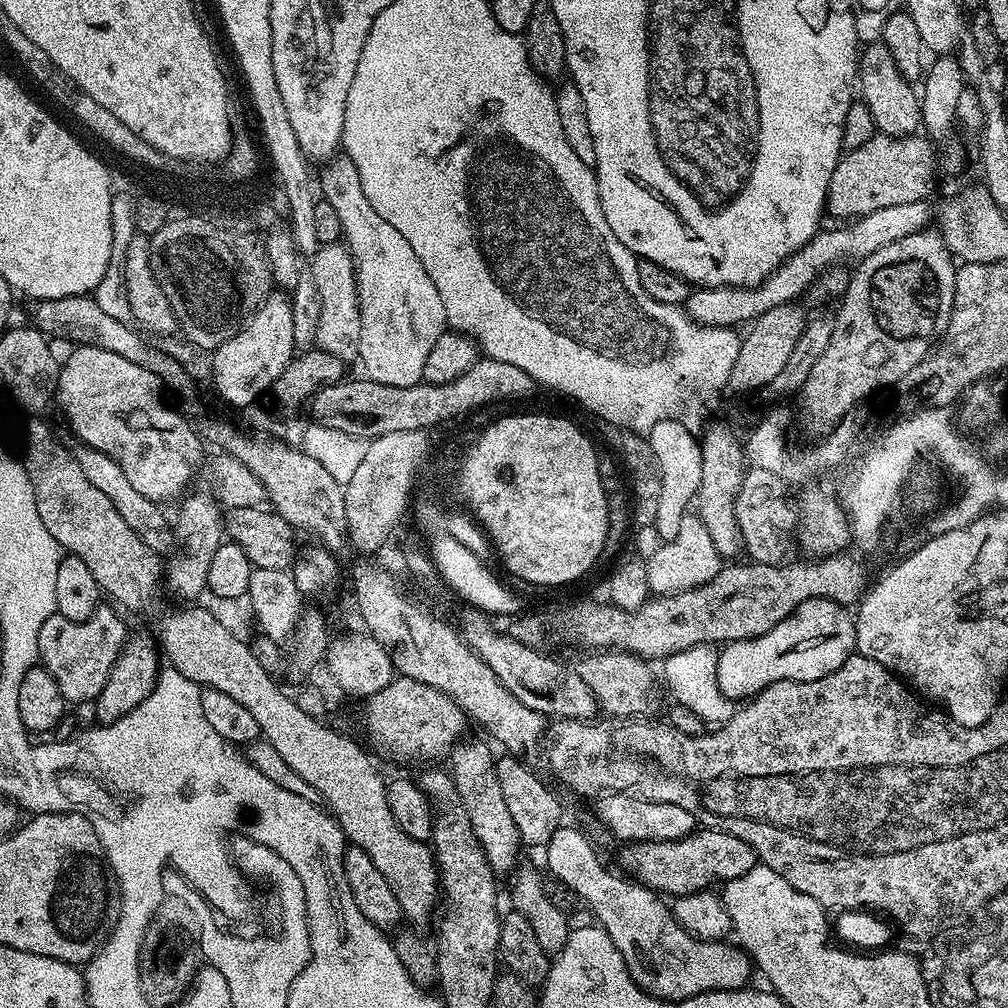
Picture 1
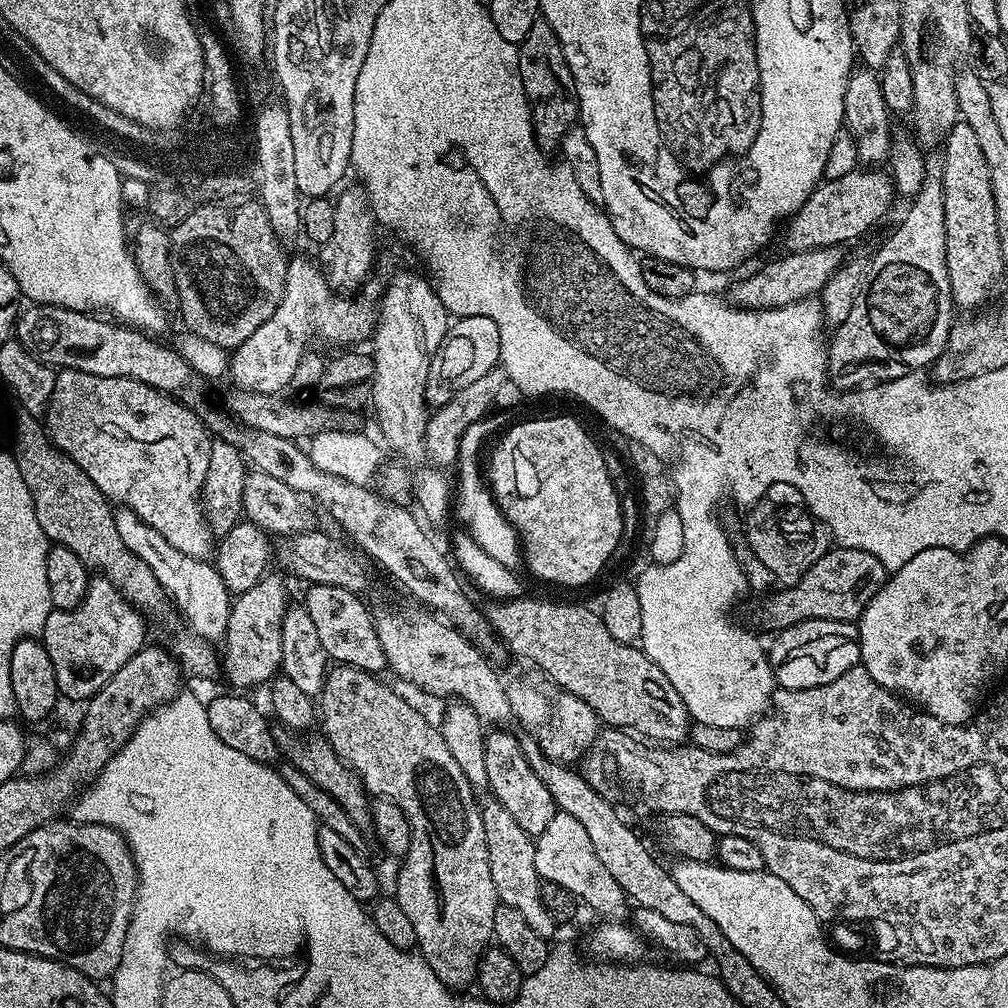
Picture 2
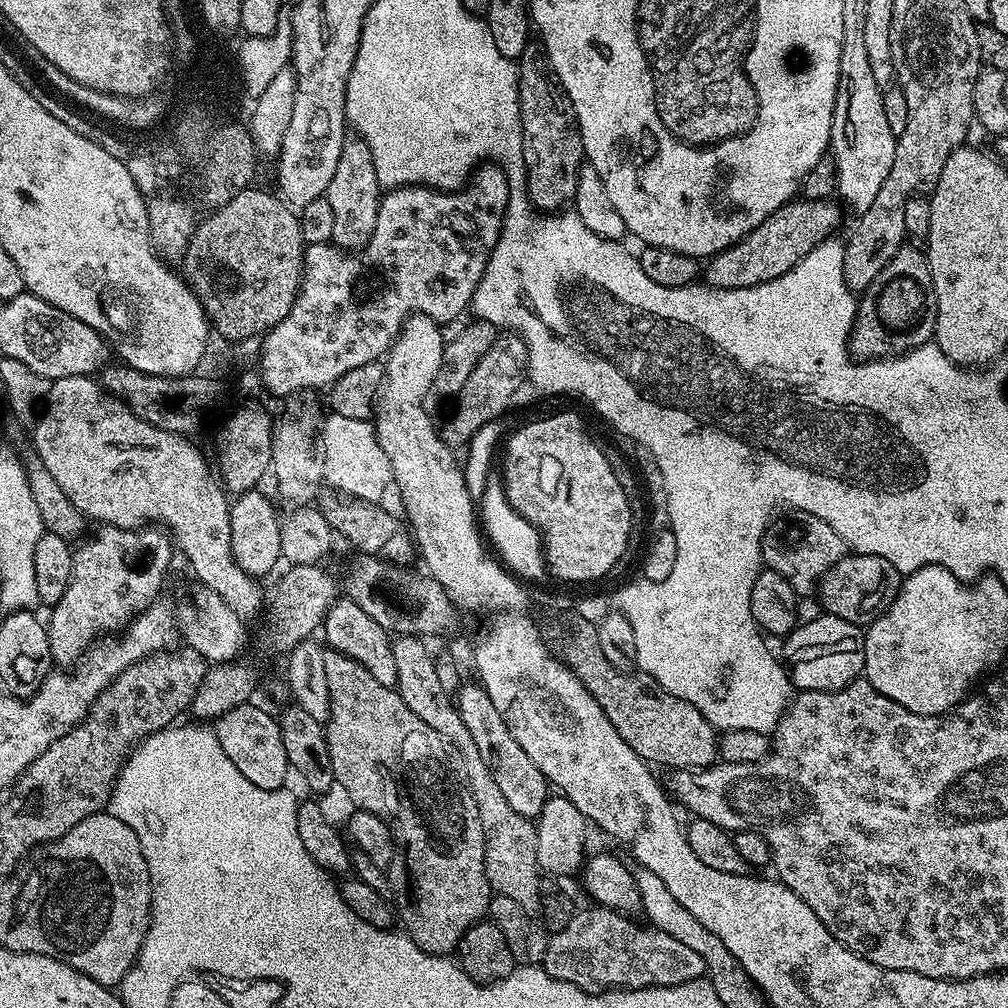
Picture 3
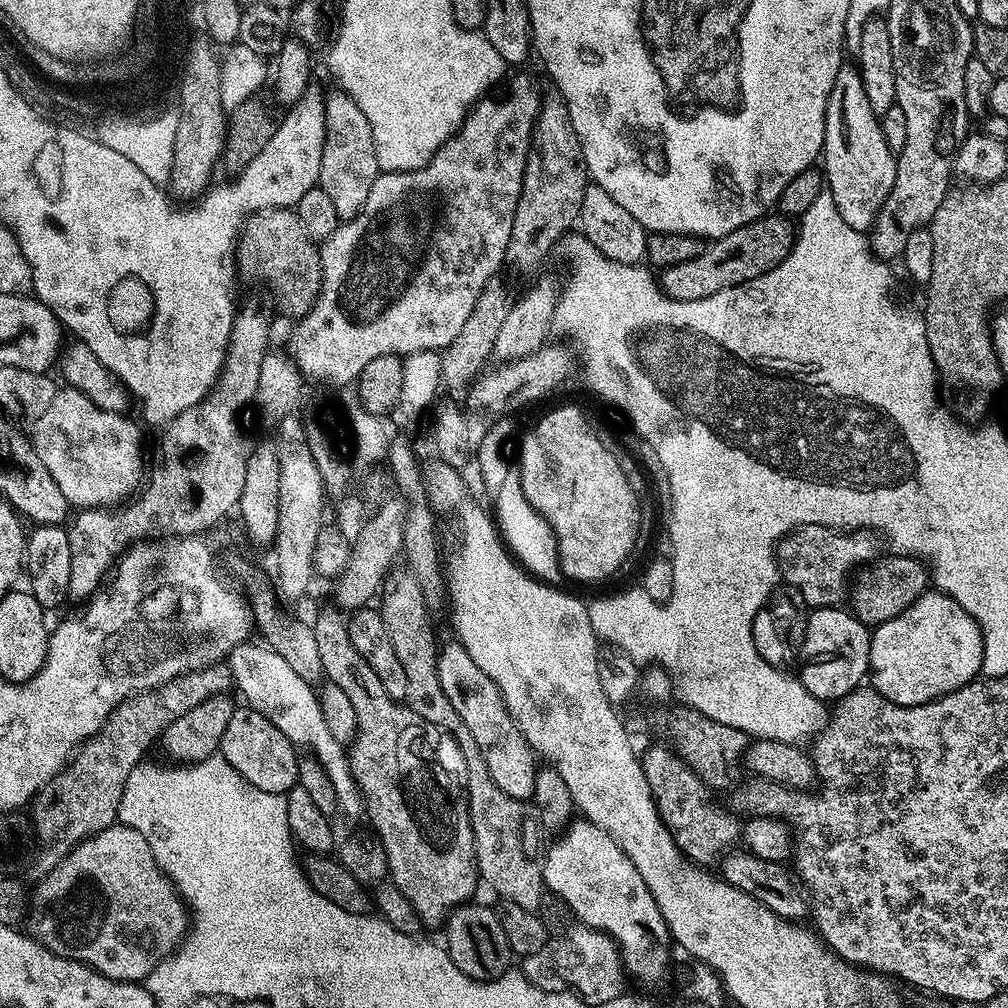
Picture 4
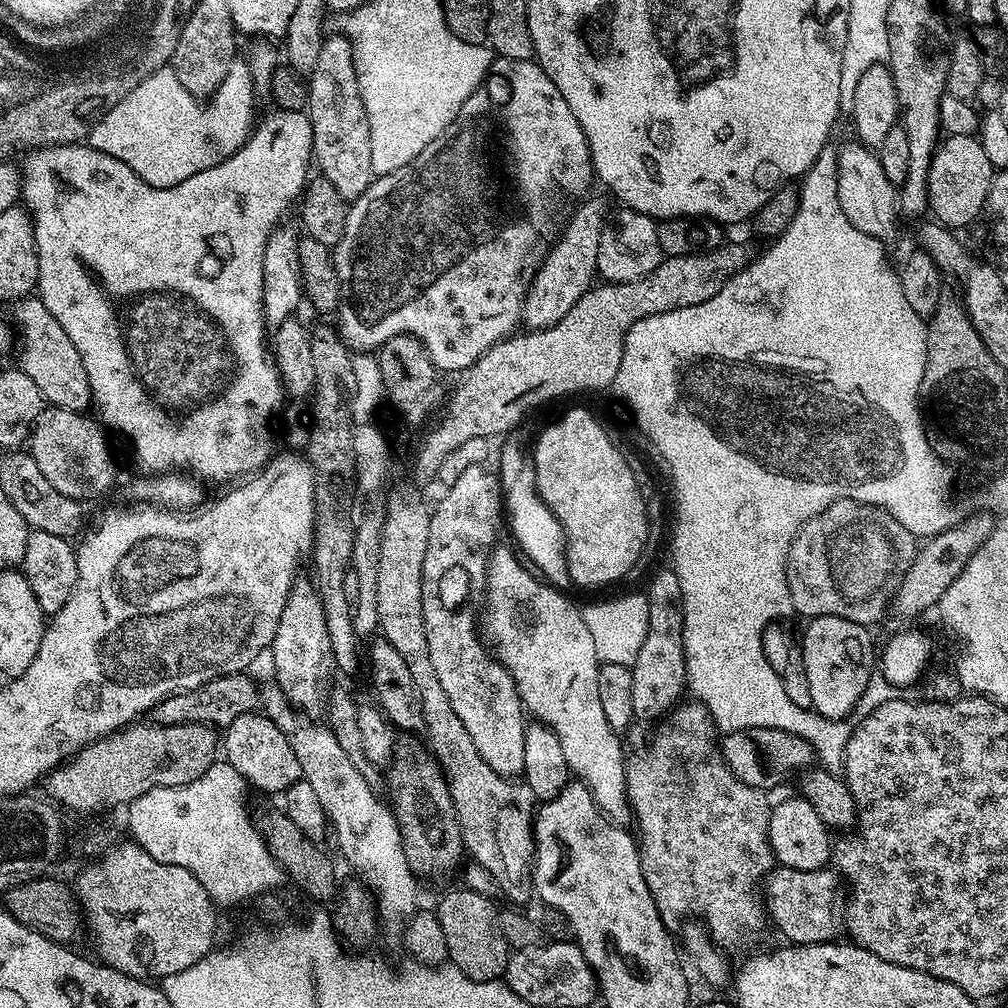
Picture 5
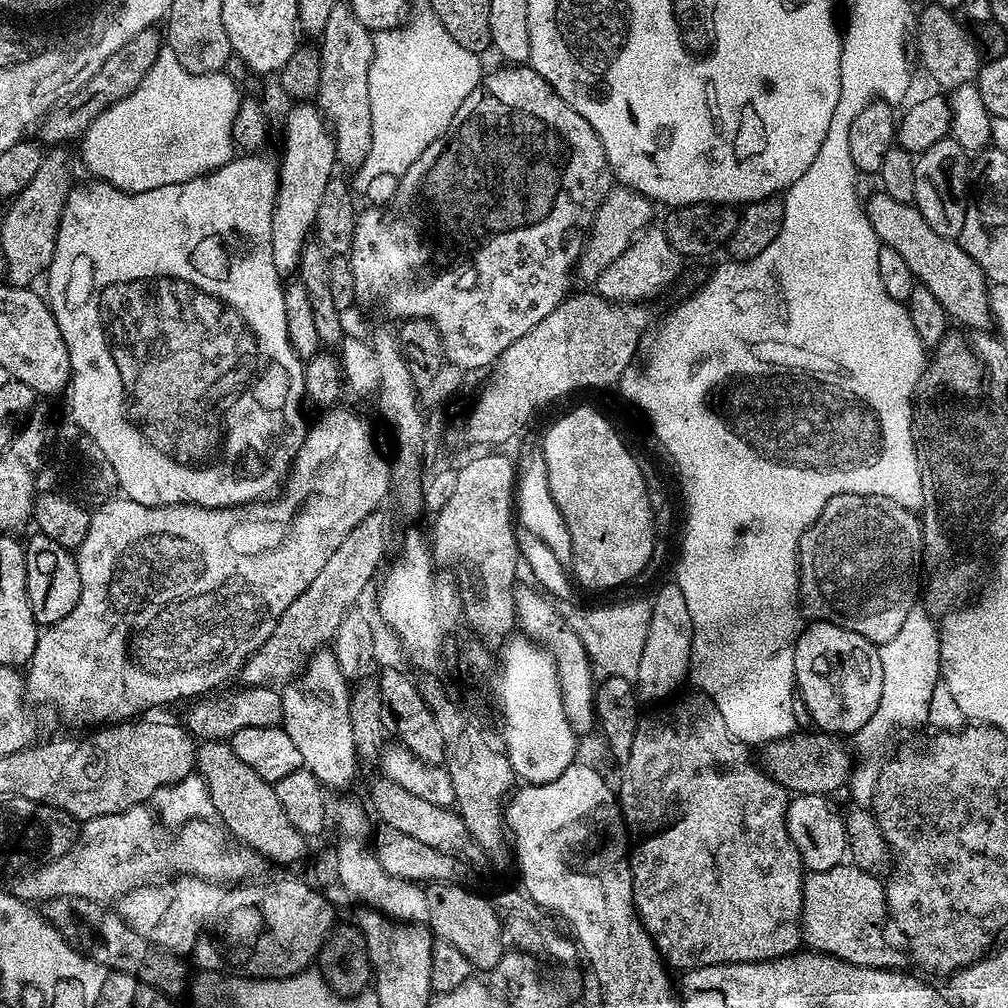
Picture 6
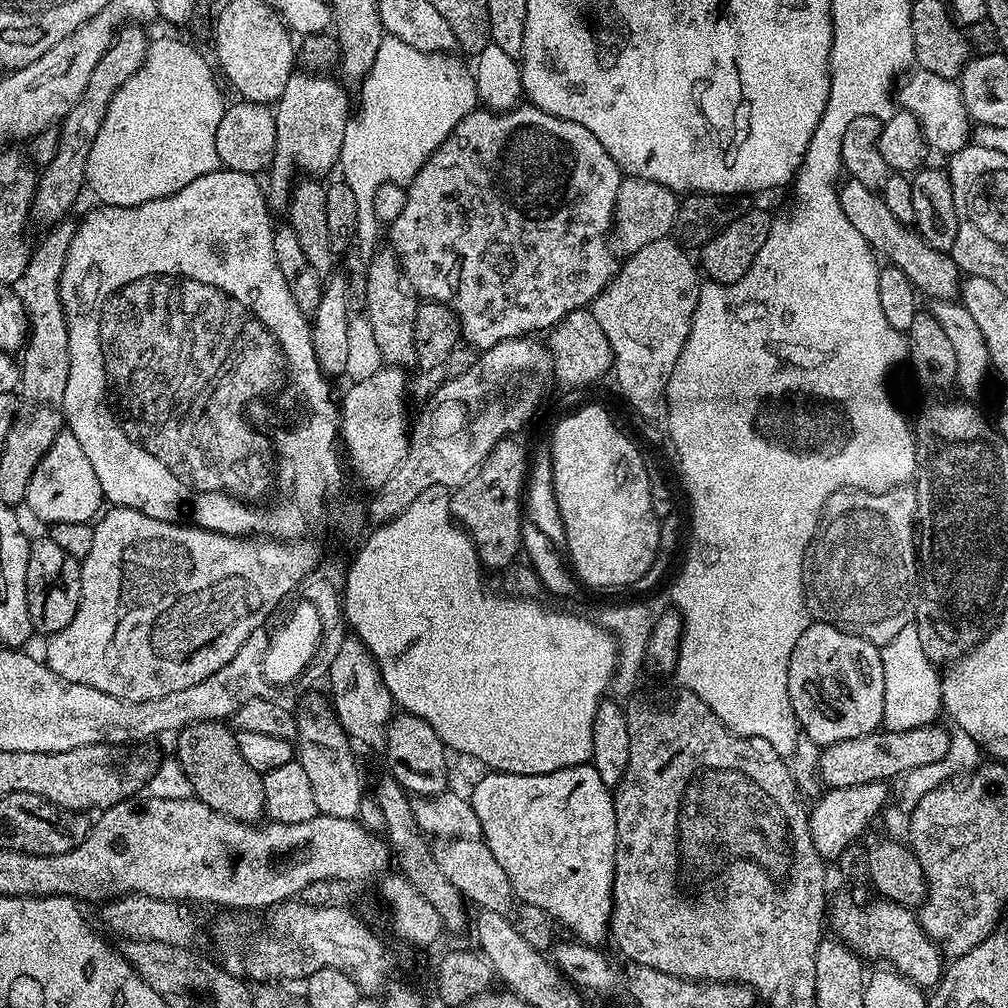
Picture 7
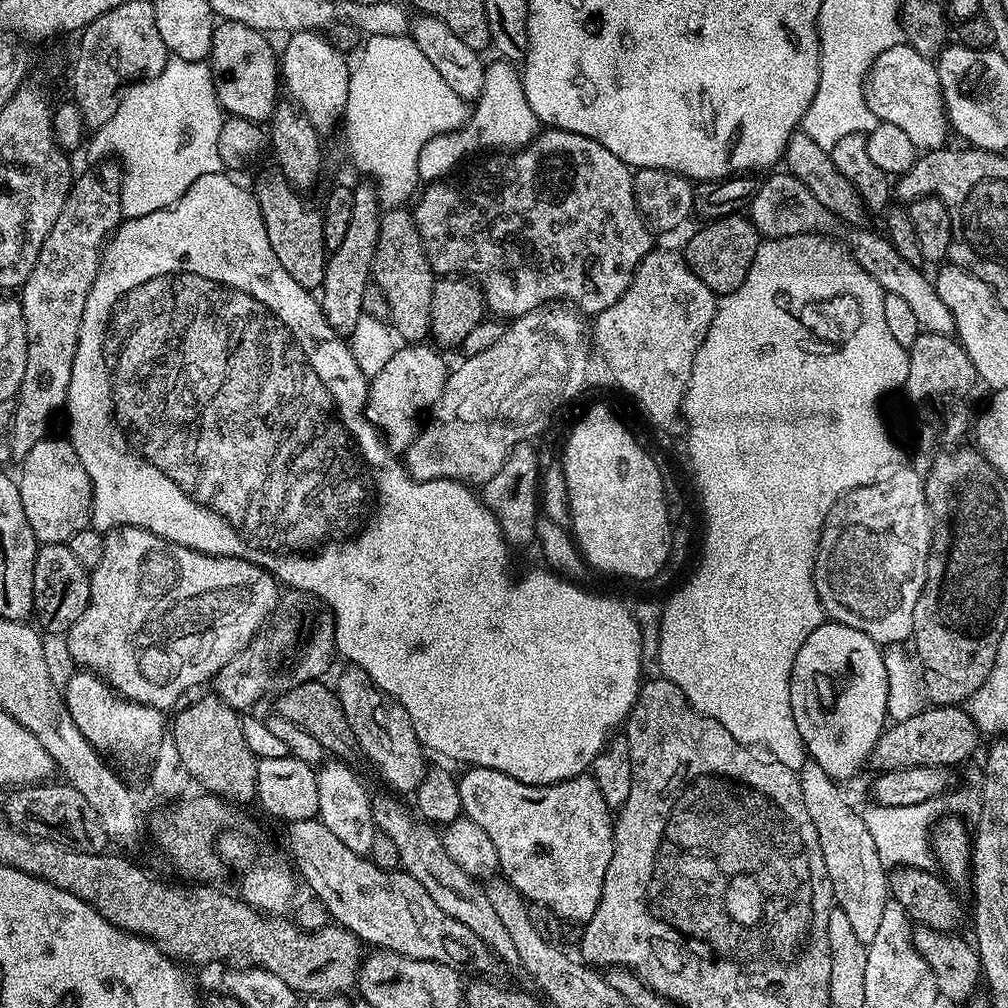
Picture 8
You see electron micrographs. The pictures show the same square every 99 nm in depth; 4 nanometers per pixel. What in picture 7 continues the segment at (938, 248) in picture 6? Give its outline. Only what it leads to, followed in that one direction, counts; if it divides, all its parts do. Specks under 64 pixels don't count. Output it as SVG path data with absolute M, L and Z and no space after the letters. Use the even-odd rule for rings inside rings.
M848 178L839 185L840 205L847 220L866 238L866 242L877 257L884 256L889 265L898 267L906 274L917 293L925 292L933 300L953 300L960 295L962 273L947 252L939 252L928 245L909 225L898 222L894 214L886 207L886 202L880 197L879 191L862 186L862 182Z

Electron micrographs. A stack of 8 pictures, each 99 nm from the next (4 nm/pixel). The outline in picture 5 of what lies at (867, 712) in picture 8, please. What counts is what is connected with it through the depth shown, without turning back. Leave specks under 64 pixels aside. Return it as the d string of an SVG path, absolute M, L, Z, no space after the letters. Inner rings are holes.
M818 616L807 621L808 629L804 632L804 644L802 651L806 666L806 679L810 682L810 695L813 698L812 708L821 717L830 718L834 722L840 722L843 716L851 717L855 703L862 698L867 688L867 683L874 673L874 665L877 663L877 653L872 653L872 636L863 624L846 622L846 618L834 618L833 616Z

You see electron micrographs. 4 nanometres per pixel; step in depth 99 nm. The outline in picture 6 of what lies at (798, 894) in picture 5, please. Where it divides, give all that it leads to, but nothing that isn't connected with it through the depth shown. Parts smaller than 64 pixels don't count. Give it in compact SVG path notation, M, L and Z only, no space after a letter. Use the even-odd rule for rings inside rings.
M842 862L838 866L834 866L830 870L822 870L821 872L814 872L804 877L804 913L800 916L800 931L802 933L802 940L811 951L822 952L825 956L836 956L839 960L850 962L854 966L866 966L867 968L891 968L893 970L900 970L905 967L904 956L905 953L895 948L894 945L888 941L888 936L884 933L884 920L886 924L886 917L888 916L888 903L884 897L885 881L879 875L867 872L861 868L857 868L851 862Z

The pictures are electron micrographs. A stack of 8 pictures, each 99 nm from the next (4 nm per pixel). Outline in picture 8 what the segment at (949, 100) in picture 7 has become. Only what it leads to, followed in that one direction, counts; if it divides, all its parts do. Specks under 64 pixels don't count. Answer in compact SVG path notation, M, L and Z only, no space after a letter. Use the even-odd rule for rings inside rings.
M901 42L890 46L890 50L882 50L882 54L874 58L872 68L864 78L864 97L866 106L875 114L877 121L898 126L918 150L935 150L949 143L950 125L944 109L936 65L929 57L918 54L918 50L908 44Z

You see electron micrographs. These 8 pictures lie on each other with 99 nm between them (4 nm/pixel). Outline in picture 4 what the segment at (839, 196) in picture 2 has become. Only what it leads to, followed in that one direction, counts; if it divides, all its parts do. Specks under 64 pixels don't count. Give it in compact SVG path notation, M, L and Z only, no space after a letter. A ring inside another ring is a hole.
M765 214L754 222L724 235L722 239L711 241L698 258L663 269L660 274L663 291L672 300L698 301L718 294L721 290L744 285L780 265L792 252L796 230L787 217L772 215Z

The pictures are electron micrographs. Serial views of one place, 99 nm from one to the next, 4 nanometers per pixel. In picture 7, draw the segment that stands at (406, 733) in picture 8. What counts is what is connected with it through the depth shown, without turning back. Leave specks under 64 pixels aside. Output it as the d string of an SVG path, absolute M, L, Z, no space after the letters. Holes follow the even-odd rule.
M355 636L344 638L331 663L326 684L329 684L332 692L330 702L333 712L349 737L377 750L381 749L396 703L382 678L375 656L360 639Z

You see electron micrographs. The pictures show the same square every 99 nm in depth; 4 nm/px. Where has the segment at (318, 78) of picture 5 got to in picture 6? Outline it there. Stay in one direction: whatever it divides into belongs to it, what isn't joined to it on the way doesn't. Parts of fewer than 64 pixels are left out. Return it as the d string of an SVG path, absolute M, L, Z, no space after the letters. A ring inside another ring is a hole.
M338 2L334 10L330 10L324 34L318 40L322 74L314 103L328 122L336 147L336 162L341 169L355 169L370 146L372 119L368 74L372 61L372 37L373 33L362 26L362 22L358 22L347 3Z

